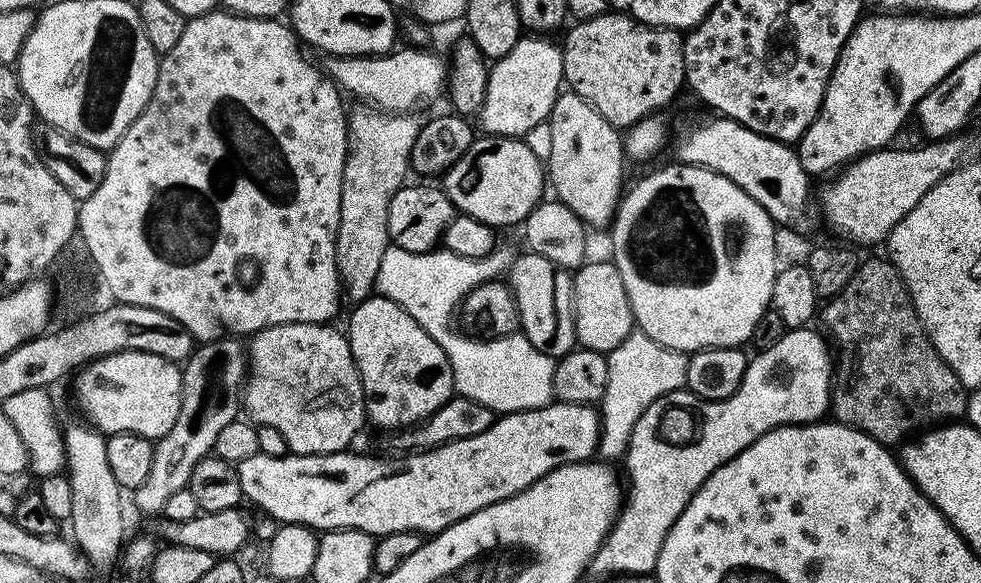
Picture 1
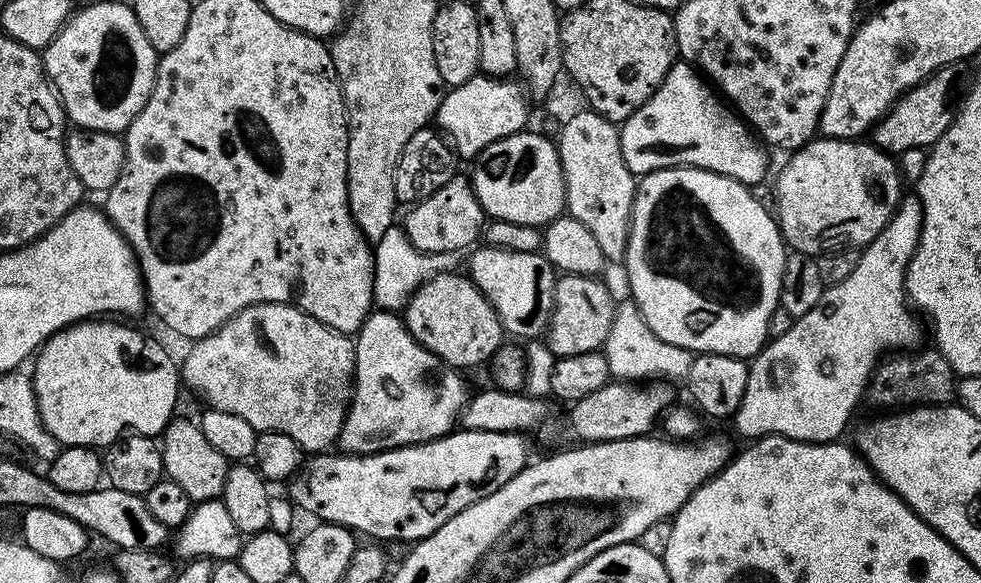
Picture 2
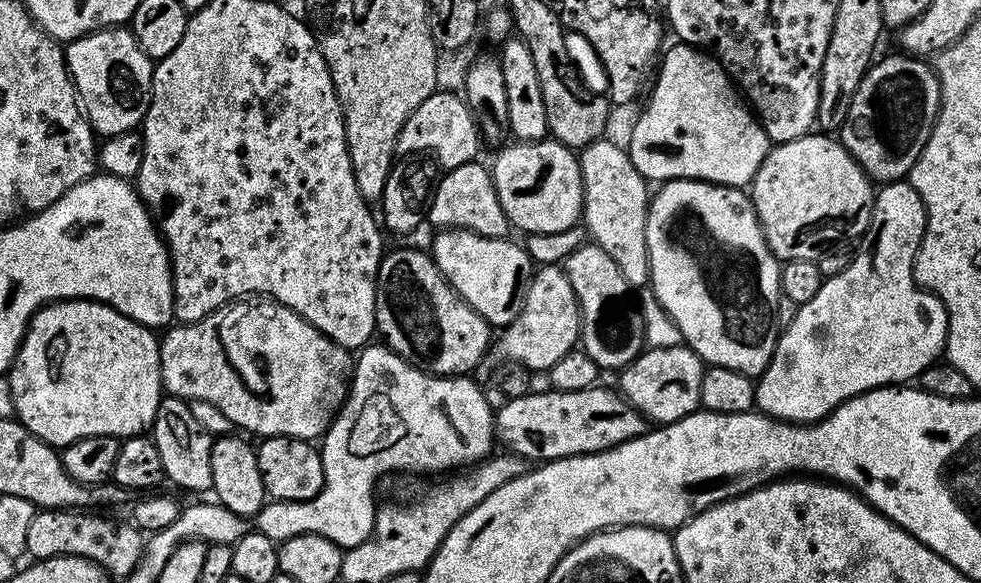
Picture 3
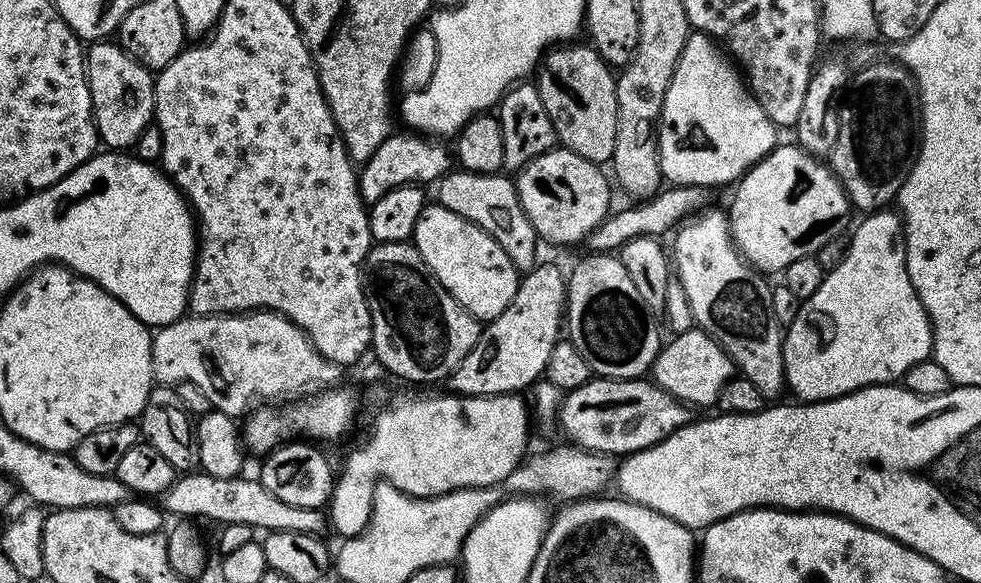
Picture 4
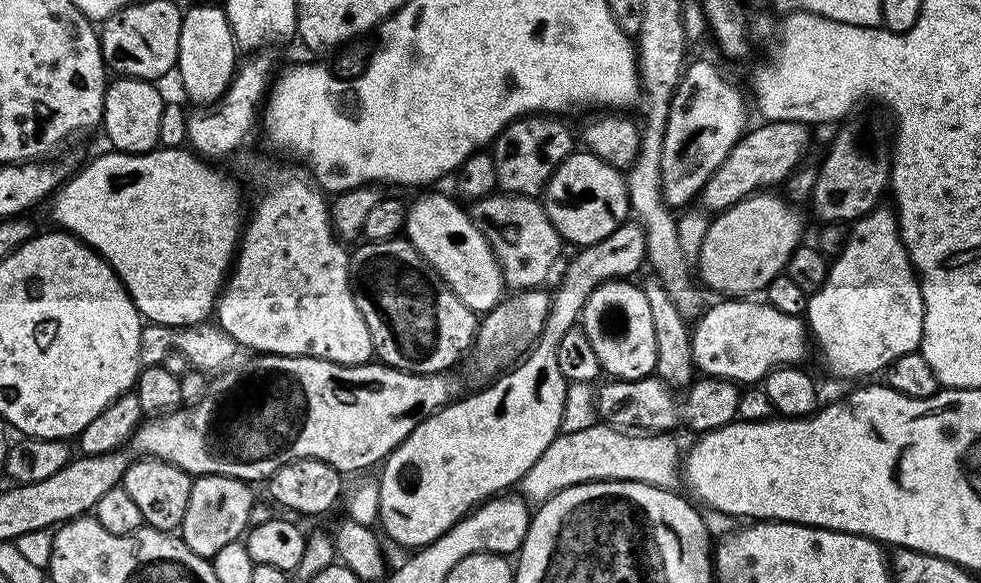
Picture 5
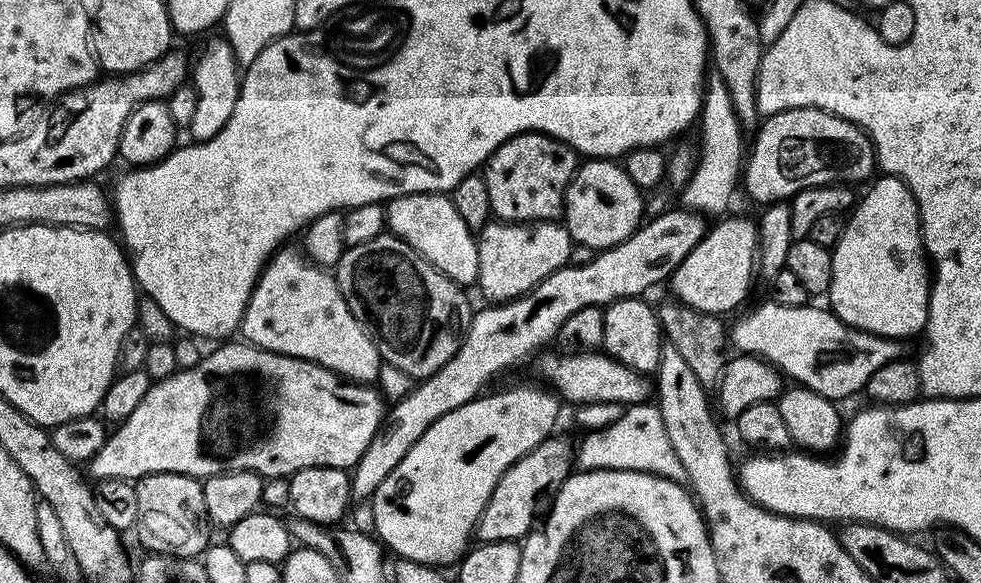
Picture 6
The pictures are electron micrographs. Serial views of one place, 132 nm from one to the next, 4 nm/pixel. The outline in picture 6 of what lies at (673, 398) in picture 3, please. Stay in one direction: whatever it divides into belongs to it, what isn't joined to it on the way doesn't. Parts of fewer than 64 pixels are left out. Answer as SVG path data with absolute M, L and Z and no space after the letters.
M775 302L760 304L753 312L748 312L736 325L730 328L730 344L737 353L756 356L772 365L777 372L788 376L797 385L814 390L820 396L833 402L841 402L855 392L863 393L870 378L877 370L882 370L886 362L894 362L905 355L904 344L891 340L889 336L879 336L852 328L842 322L835 312L827 307L815 308L812 302L798 306L780 305Z

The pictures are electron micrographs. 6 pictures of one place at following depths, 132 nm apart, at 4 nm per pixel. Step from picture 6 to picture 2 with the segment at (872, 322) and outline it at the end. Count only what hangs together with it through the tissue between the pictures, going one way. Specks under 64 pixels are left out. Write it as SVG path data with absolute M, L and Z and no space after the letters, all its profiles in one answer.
M905 195L878 238L864 245L854 266L854 274L842 282L825 287L818 306L814 306L810 314L795 317L784 334L769 339L751 361L746 394L734 417L736 428L742 435L751 438L785 436L791 440L801 440L804 444L831 444L843 437L840 435L856 403L865 399L872 371L882 357L893 350L915 349L921 343L920 324L912 317L913 309L904 290L904 275L923 229L924 211L920 197Z

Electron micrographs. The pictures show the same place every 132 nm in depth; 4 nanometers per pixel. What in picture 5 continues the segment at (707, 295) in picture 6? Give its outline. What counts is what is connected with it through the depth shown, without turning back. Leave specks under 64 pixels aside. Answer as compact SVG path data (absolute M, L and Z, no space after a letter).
M764 190L755 196L747 196L733 208L727 208L726 211L719 213L709 223L706 242L702 242L700 251L698 276L702 284L704 279L703 287L721 292L719 295L724 298L748 298L756 294L752 292L763 293L771 280L787 269L790 254L802 243L800 235L804 232L804 224L796 212L799 211L787 203L783 195Z

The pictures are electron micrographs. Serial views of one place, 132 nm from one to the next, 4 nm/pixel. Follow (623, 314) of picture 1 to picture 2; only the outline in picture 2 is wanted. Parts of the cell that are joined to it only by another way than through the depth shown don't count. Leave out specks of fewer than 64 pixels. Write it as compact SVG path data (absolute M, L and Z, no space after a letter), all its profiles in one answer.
M561 275L554 286L552 317L546 333L548 348L555 357L601 351L606 342L606 334L610 334L610 322L614 313L616 304L612 300L612 292L600 278Z

